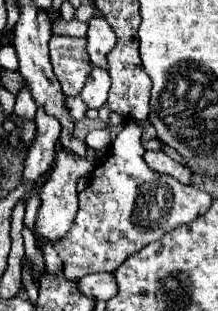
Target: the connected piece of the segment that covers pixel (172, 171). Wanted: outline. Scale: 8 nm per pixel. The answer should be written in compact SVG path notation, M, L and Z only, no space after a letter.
M148 150L146 156L144 156L146 164L156 170L158 174L166 174L166 176L172 176L174 180L178 182L184 182L184 184L192 184L192 174L190 174L190 168L188 166L182 166L180 162L172 160L166 152L152 152Z

